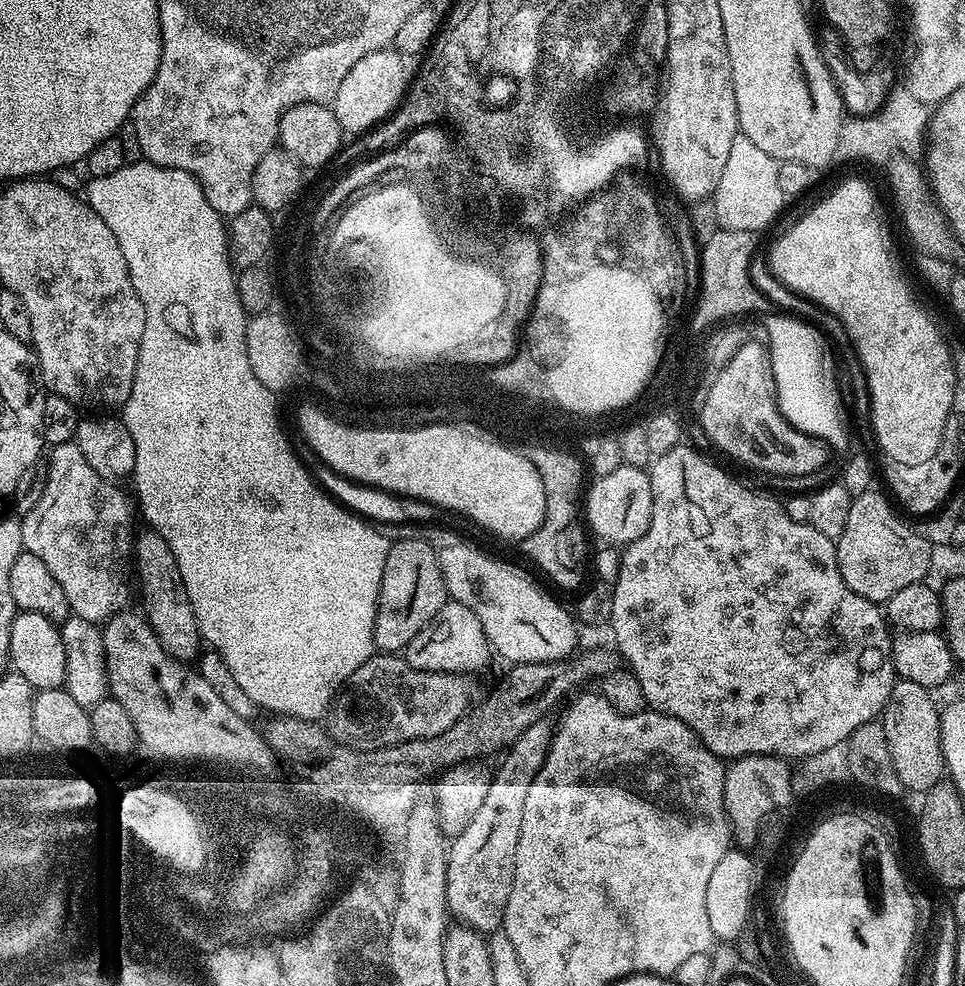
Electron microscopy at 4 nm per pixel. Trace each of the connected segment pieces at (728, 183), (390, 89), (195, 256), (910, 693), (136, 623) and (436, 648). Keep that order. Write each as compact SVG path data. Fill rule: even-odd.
M738 136L730 148L722 178L712 195L712 201L718 220L723 230L762 232L776 218L772 214L772 168L779 163L770 158L764 150L755 146L749 139Z
M391 47L366 54L350 69L350 74L342 78L338 94L331 102L331 109L336 113L341 129L348 134L363 134L369 128L388 119L400 106L405 91L410 83L410 72L404 69L405 57Z
M142 159L137 164L125 164L122 170L114 170L114 174L91 177L87 182L86 203L95 210L98 218L102 218L102 222L106 222L106 226L110 226L110 230L114 230L114 238L118 238L118 246L122 246L122 255L130 270L134 290L138 298L142 298L142 306L146 310L146 326L142 330L134 386L122 409L124 425L130 430L130 438L134 438L134 470L130 480L136 483L135 499L138 501L139 515L141 512L148 523L145 525L166 538L170 550L174 550L174 562L178 562L182 586L186 586L190 606L194 606L194 618L200 627L200 635L207 643L208 640L212 643L213 650L228 667L233 682L258 707L265 708L268 714L319 721L329 711L333 697L343 688L354 670L374 654L376 599L380 593L382 570L386 567L390 543L375 523L337 503L290 449L289 437L280 436L280 416L276 413L275 399L266 394L264 386L251 372L251 362L247 360L245 336L248 321L238 298L237 273L228 255L226 220L218 214L218 210L214 210L214 206L210 206L210 202L206 202L206 194L196 177L186 170L163 168Z
M897 679L890 690L888 704L882 713L894 770L901 785L909 787L915 794L929 792L935 784L941 783L946 772L940 745L940 714L941 709L929 689L918 686L918 682L902 679Z
M132 610L118 612L108 620L103 621L104 653L106 654L106 670L108 671L108 690L111 699L118 699L127 705L140 735L144 736L157 752L167 756L214 756L236 763L259 765L268 770L268 751L246 726L248 720L240 717L226 701L220 697L220 692L200 672L195 672L183 660L176 660L158 642L152 627L148 625L143 615L135 616Z
M449 599L448 603L438 610L436 619L426 625L408 644L406 659L410 666L422 671L451 672L451 673L475 673L475 668L480 668L490 657L490 645L486 634L482 630L482 622L478 622L478 614L470 610L470 606L459 604L457 600Z

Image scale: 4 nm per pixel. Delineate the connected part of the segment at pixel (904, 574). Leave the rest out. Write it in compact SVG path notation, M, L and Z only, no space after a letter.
M869 490L852 498L846 530L835 540L836 557L838 570L854 594L867 600L887 602L898 590L921 583L927 577L933 545L903 520L905 517L887 495L884 497L876 491Z

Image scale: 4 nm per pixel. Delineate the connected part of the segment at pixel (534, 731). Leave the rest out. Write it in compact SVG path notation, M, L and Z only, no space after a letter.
M545 718L534 722L530 730L518 734L516 741L503 753L500 769L491 773L482 806L475 811L465 832L455 836L447 845L446 898L449 913L481 934L491 934L503 925L510 886L514 882L522 806L526 806L526 794L552 748L554 724L550 721Z

